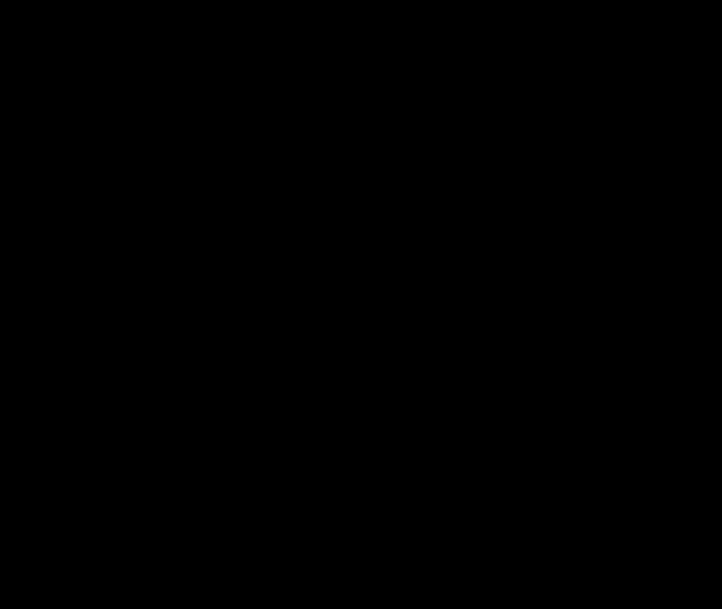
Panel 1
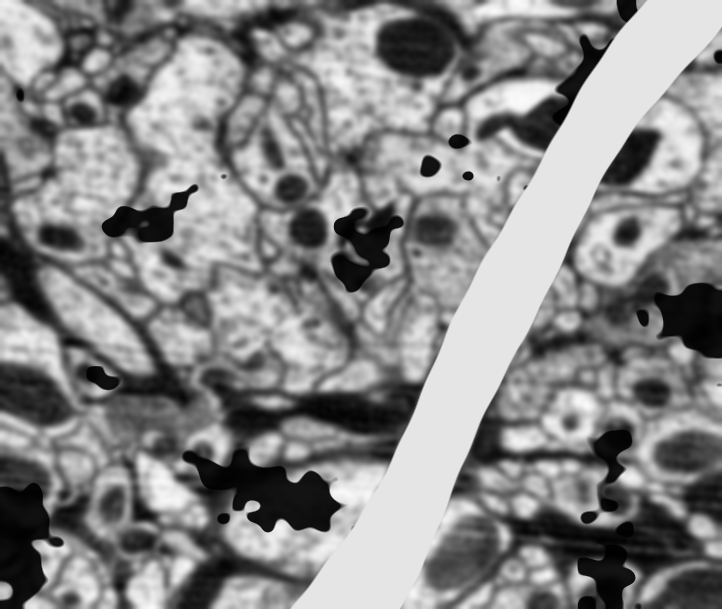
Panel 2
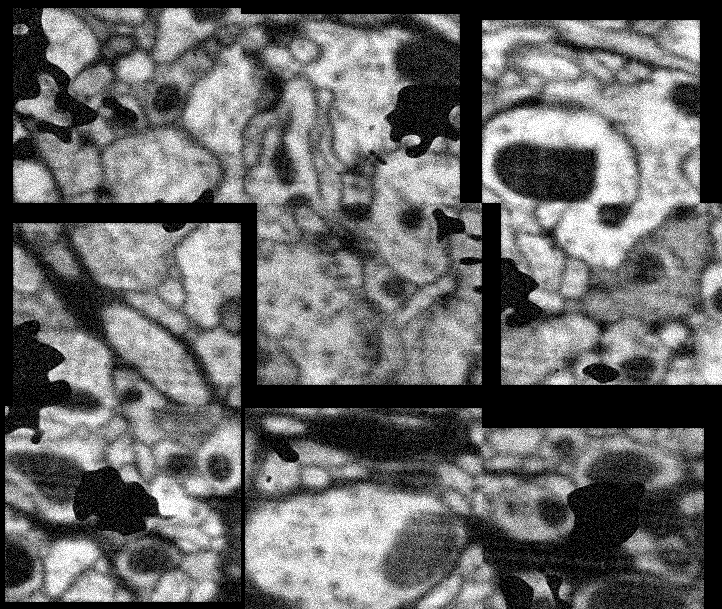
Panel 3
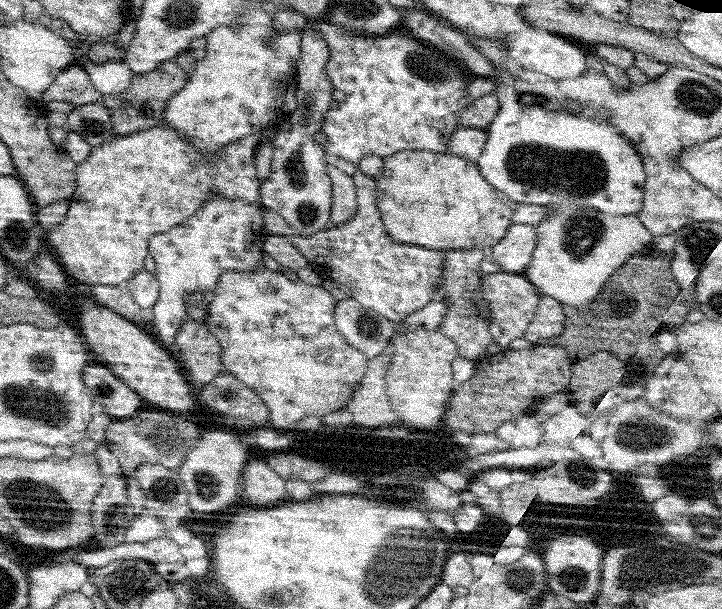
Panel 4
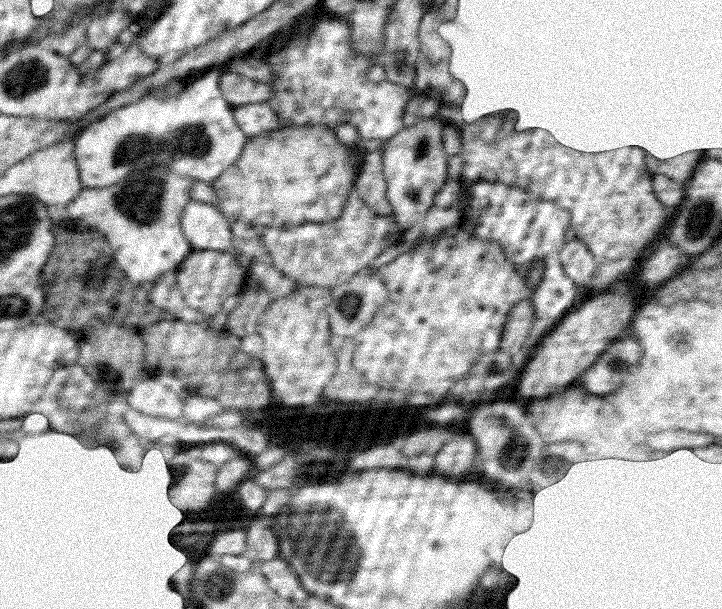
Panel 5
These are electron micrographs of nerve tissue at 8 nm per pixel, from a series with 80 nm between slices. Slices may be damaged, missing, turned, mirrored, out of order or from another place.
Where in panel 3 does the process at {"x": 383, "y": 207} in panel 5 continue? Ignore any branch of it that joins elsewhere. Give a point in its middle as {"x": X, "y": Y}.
{"x": 330, "y": 182}

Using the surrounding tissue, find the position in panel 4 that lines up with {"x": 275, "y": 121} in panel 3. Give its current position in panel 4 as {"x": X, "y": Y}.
{"x": 285, "y": 123}

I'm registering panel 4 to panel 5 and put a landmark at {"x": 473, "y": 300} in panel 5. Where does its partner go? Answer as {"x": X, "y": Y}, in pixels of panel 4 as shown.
{"x": 245, "y": 325}

